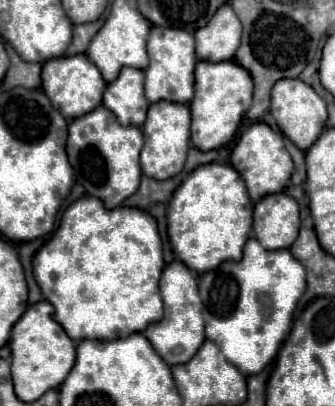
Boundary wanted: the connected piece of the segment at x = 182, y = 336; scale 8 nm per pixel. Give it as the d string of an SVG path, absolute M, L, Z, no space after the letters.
M180 260L168 264L160 278L160 294L164 300L164 318L156 324L150 324L144 330L144 336L152 342L154 350L164 358L166 364L184 364L196 354L196 350L206 340L204 334L204 318L202 318L202 300L198 294L196 274L188 270Z

